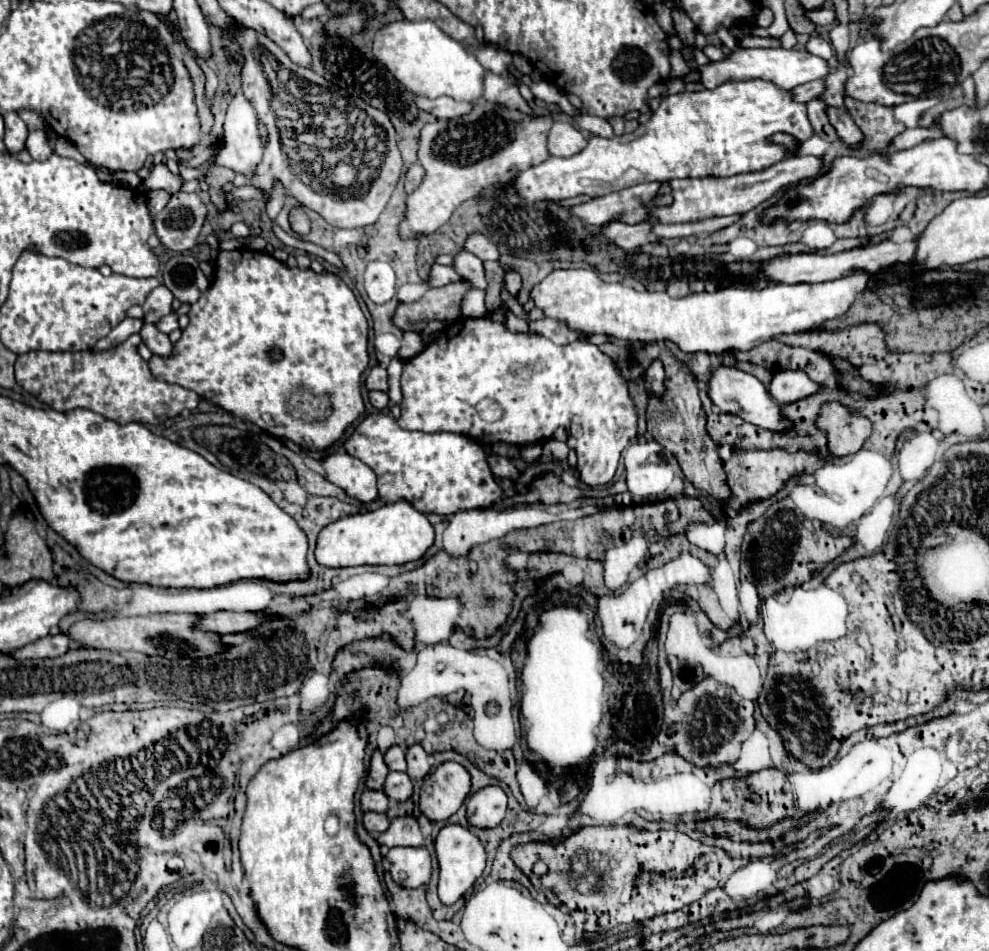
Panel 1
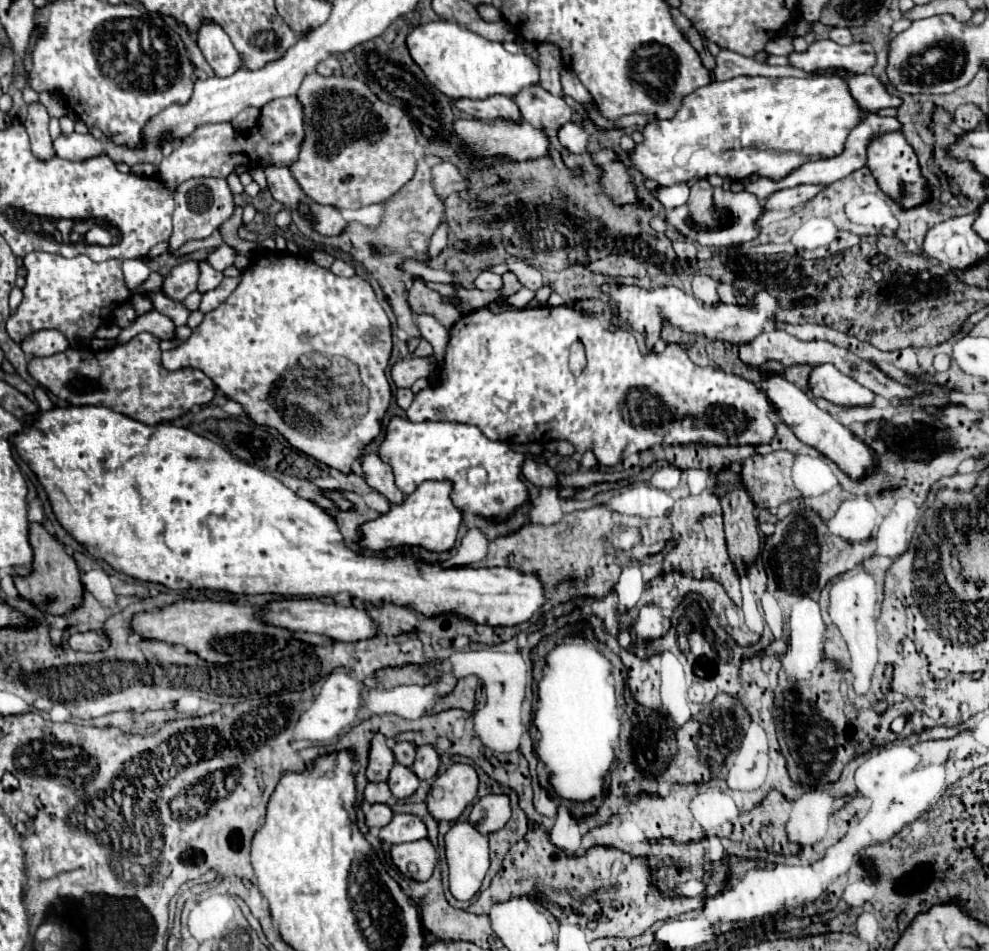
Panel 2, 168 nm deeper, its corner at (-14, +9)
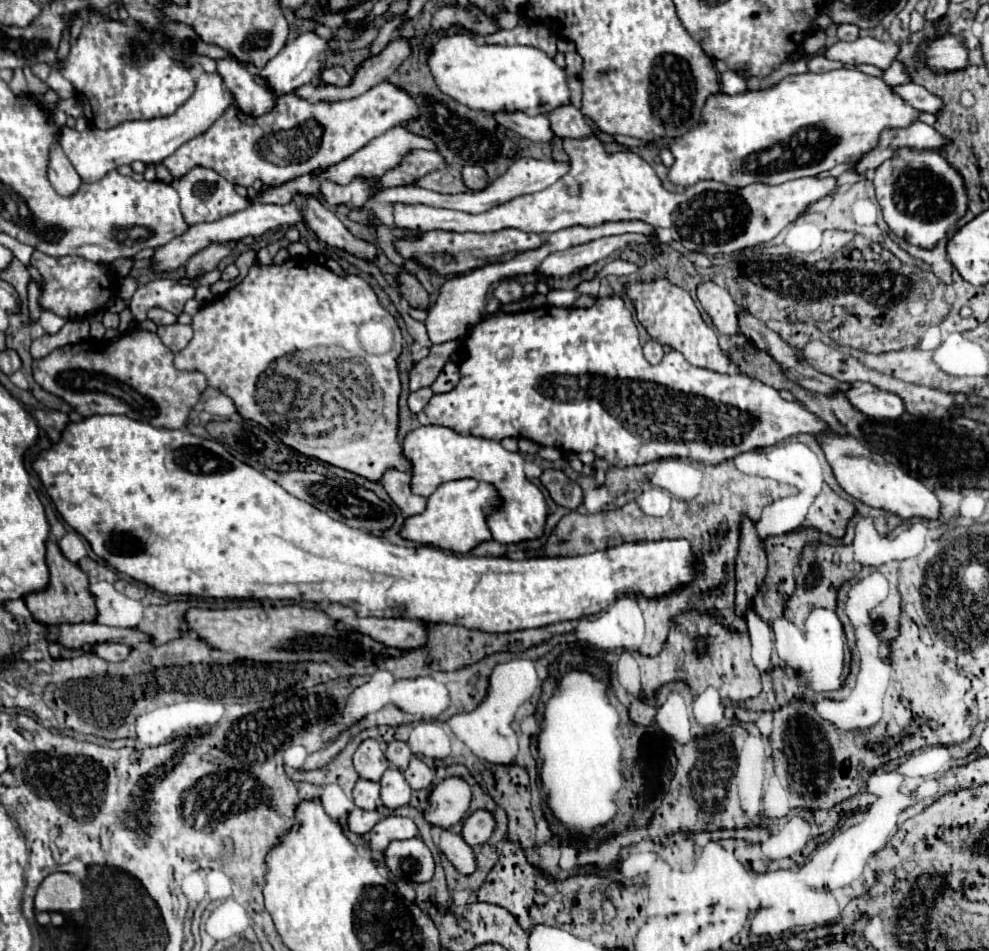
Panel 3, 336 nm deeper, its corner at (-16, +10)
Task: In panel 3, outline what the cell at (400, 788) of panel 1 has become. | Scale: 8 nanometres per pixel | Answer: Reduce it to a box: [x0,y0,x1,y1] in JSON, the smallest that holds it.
[380,766,412,810]

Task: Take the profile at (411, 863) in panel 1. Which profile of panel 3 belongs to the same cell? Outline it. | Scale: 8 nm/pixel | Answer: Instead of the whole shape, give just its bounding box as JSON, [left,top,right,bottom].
[386,836,434,882]

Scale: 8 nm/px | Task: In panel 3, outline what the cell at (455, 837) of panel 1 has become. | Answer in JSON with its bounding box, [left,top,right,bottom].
[438,830,478,876]

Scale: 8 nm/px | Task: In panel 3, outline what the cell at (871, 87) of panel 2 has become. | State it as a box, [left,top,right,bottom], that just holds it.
[892,84,942,112]

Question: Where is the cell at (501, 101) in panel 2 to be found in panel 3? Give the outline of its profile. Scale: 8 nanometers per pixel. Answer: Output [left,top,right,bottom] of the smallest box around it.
[494,110,554,142]

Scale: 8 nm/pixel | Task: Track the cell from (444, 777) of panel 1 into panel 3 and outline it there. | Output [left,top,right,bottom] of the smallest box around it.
[424,776,472,828]

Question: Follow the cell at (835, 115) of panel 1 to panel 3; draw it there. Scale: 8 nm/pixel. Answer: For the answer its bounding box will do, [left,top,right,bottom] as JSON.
[874,148,966,248]

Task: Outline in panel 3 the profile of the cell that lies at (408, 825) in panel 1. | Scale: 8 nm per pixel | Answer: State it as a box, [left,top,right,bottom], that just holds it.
[370,816,418,850]

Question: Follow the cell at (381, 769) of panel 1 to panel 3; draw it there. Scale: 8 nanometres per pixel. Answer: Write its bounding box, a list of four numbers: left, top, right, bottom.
[354,738,390,782]

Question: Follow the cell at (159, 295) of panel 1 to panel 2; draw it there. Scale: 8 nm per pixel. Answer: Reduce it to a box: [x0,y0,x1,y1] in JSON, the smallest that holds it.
[162,261,198,301]

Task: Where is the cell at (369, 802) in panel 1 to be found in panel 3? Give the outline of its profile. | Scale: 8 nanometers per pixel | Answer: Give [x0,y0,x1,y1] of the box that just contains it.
[354,780,380,810]

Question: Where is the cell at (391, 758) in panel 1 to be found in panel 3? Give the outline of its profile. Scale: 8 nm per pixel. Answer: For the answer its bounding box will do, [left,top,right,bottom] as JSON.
[386,742,412,772]

